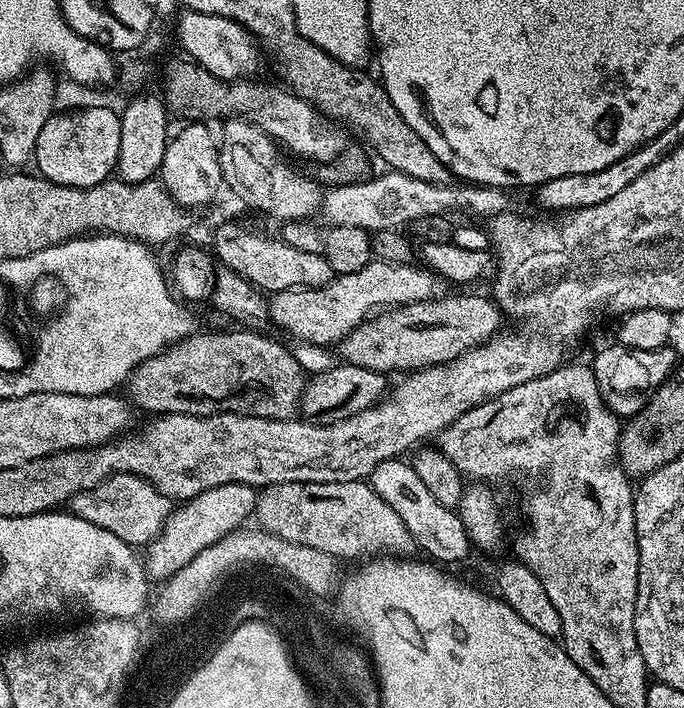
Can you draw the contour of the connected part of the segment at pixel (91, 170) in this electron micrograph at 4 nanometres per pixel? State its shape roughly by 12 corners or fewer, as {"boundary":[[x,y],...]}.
{"boundary":[[116,110],[54,112],[35,169],[92,188],[115,173]]}

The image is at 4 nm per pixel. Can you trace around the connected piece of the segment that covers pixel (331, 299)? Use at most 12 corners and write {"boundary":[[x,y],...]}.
{"boundary":[[373,258],[321,288],[273,292],[293,341],[337,345],[377,310],[449,295],[416,262]]}

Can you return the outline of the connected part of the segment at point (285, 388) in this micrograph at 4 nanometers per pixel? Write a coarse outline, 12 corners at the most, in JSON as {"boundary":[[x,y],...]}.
{"boundary":[[260,330],[203,332],[146,358],[133,409],[299,413],[306,373]]}

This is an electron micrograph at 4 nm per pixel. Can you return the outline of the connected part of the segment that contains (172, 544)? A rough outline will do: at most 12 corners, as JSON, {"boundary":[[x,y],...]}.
{"boundary":[[230,482],[173,507],[142,552],[149,581],[178,574],[253,519],[257,489]]}

